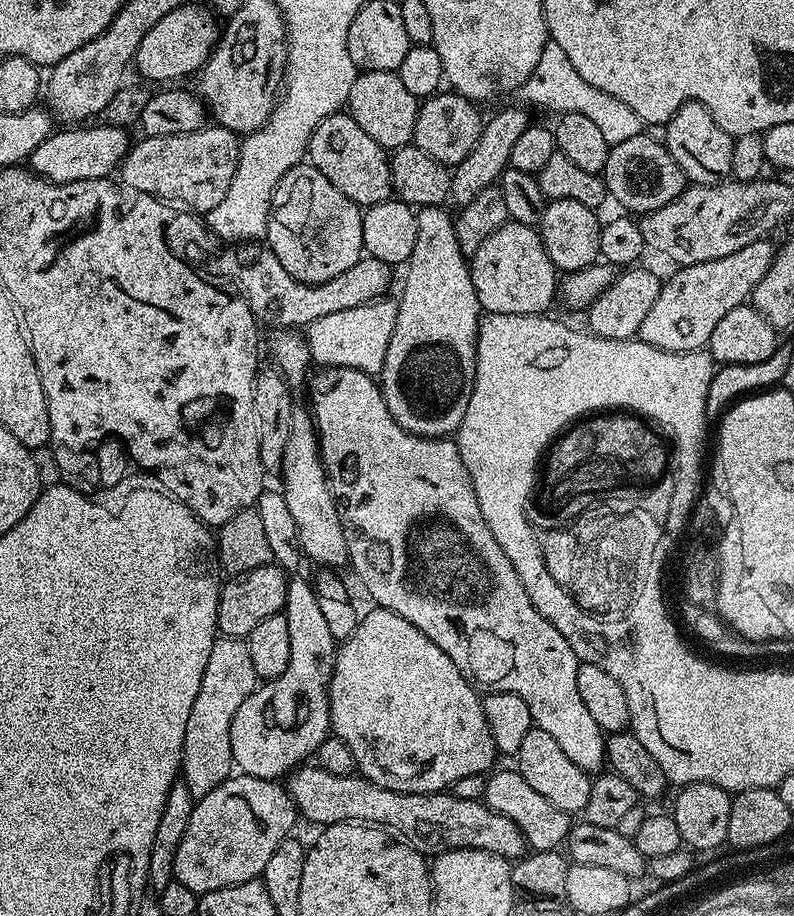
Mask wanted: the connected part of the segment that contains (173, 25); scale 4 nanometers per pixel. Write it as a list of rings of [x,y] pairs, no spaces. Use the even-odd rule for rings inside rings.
[[[181,3],[180,7],[170,10],[166,18],[158,21],[158,26],[150,26],[150,30],[146,30],[146,38],[142,38],[134,57],[134,68],[146,79],[180,82],[178,80],[183,76],[190,75],[192,71],[193,75],[203,68],[212,56],[222,28],[219,23],[216,25],[217,17],[212,9],[200,4]]]

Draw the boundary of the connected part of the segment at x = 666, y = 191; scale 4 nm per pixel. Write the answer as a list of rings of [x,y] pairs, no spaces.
[[[641,134],[634,138],[626,138],[626,142],[611,145],[606,158],[606,166],[602,173],[604,186],[609,197],[612,196],[621,204],[621,209],[632,214],[653,212],[666,202],[674,202],[678,194],[686,187],[686,177],[683,170],[674,162],[663,142],[649,134]]]

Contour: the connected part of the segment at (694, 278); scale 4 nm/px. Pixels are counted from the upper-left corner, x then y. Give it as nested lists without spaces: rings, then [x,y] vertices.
[[[771,239],[750,242],[726,258],[714,258],[714,262],[683,265],[669,280],[665,279],[660,286],[658,299],[650,306],[650,314],[642,321],[638,333],[639,339],[650,346],[667,352],[694,352],[703,349],[708,343],[714,326],[722,322],[723,316],[730,314],[734,306],[745,303],[752,292],[762,282],[762,274],[770,270],[776,248]]]

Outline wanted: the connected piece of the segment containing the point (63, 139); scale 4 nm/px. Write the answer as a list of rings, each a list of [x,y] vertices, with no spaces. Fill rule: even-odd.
[[[107,122],[97,123],[97,128],[92,126],[68,126],[60,132],[53,131],[34,150],[30,157],[31,171],[45,180],[54,184],[78,182],[79,180],[103,180],[113,175],[114,169],[123,160],[130,147],[130,139],[123,127]]]

